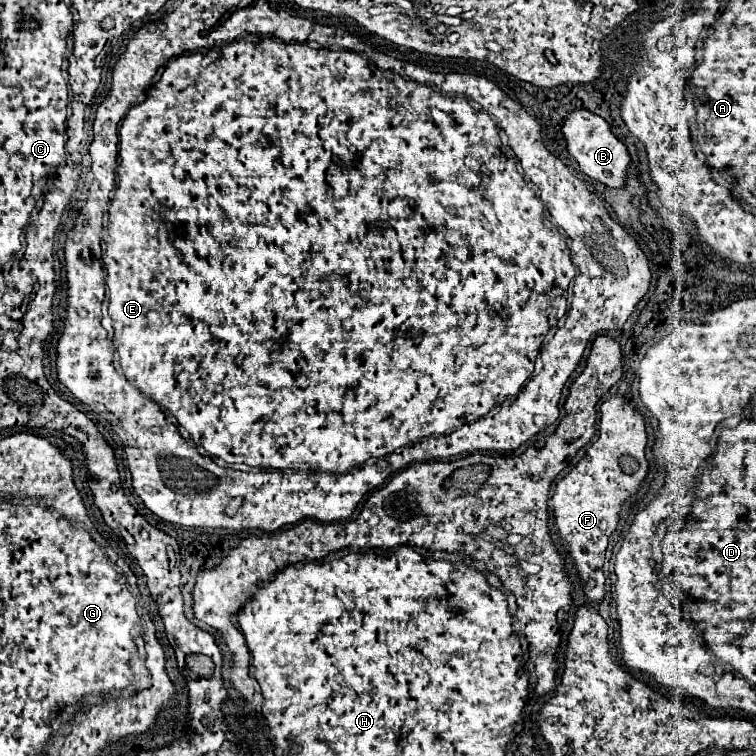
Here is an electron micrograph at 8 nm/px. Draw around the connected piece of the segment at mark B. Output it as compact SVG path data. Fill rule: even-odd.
M576 109L576 111L568 113L568 117L562 121L562 135L566 139L568 153L576 159L576 163L580 165L580 169L586 175L598 179L600 183L604 183L608 187L624 185L630 155L626 151L626 145L614 137L614 133L610 131L608 123L602 117L598 117L596 113L588 111L588 109Z

